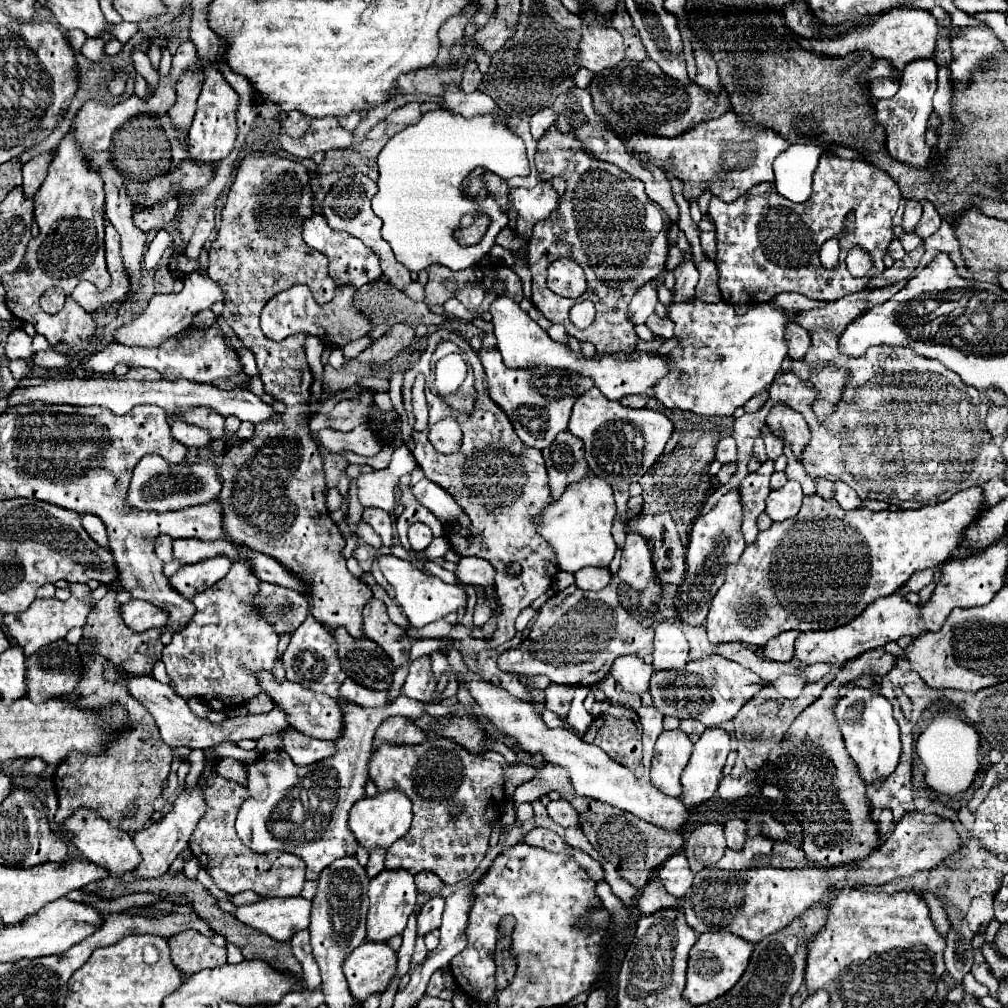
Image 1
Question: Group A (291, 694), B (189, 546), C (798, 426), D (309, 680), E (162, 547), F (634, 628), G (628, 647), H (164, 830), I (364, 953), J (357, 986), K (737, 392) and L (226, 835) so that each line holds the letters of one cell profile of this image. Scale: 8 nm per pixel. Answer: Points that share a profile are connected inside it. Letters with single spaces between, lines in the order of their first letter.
A
B
C
D
E
F G
H
I J
K
L

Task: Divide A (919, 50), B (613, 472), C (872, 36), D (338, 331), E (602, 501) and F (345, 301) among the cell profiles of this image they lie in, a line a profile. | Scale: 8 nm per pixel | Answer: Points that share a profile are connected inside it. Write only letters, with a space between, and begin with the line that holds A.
A C
B
D F
E

